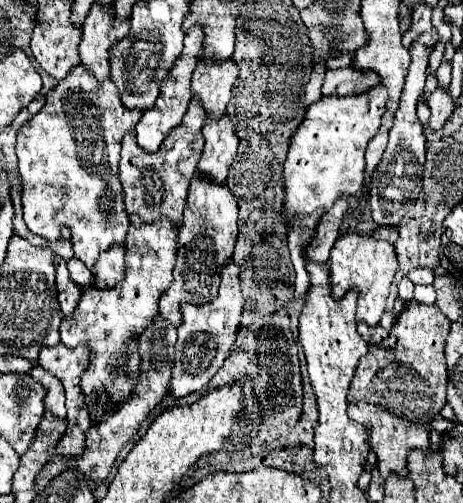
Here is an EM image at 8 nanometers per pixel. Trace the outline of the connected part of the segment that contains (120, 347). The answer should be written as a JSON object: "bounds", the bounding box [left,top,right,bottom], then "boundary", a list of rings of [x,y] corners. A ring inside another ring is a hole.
{"bounds":[60,214,178,418],"boundary":[[[132,214],[130,216],[130,228],[128,228],[128,234],[126,234],[126,278],[124,278],[124,282],[120,282],[112,290],[96,290],[96,288],[84,290],[84,296],[82,296],[76,312],[70,318],[62,320],[62,324],[60,324],[62,342],[66,342],[66,344],[78,344],[78,342],[90,344],[90,366],[82,376],[82,392],[86,394],[86,402],[88,402],[94,418],[100,418],[102,414],[108,414],[114,408],[120,408],[120,404],[130,398],[130,394],[136,386],[134,382],[138,380],[138,368],[140,368],[136,336],[152,324],[154,314],[158,314],[160,294],[174,280],[172,270],[174,270],[174,264],[176,264],[176,236],[178,236],[178,228],[170,222],[170,218],[162,216],[160,220],[146,224],[138,216]],[[100,390],[104,390],[108,396],[112,396],[114,408],[108,410],[106,406],[96,404],[96,394]]]}

